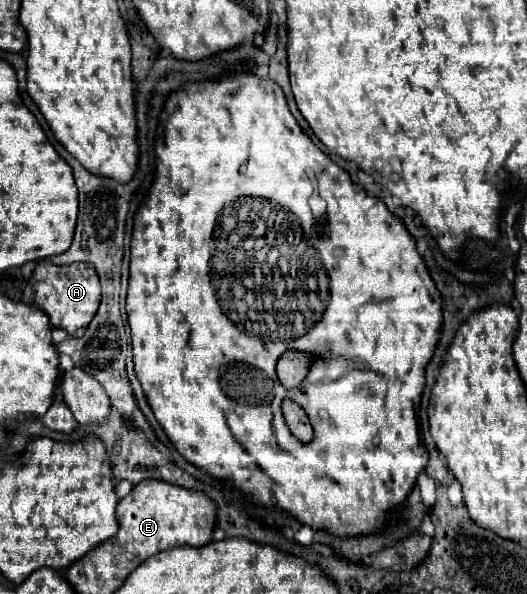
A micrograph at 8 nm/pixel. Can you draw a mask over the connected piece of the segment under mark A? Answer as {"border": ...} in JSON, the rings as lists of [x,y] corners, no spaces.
{"border":[[[49,261],[37,263],[33,275],[29,279],[27,289],[23,291],[23,301],[29,305],[37,305],[49,315],[49,321],[57,329],[65,329],[69,335],[83,335],[87,325],[97,313],[101,299],[99,277],[95,267],[89,263],[71,263],[71,265],[53,265]]]}

